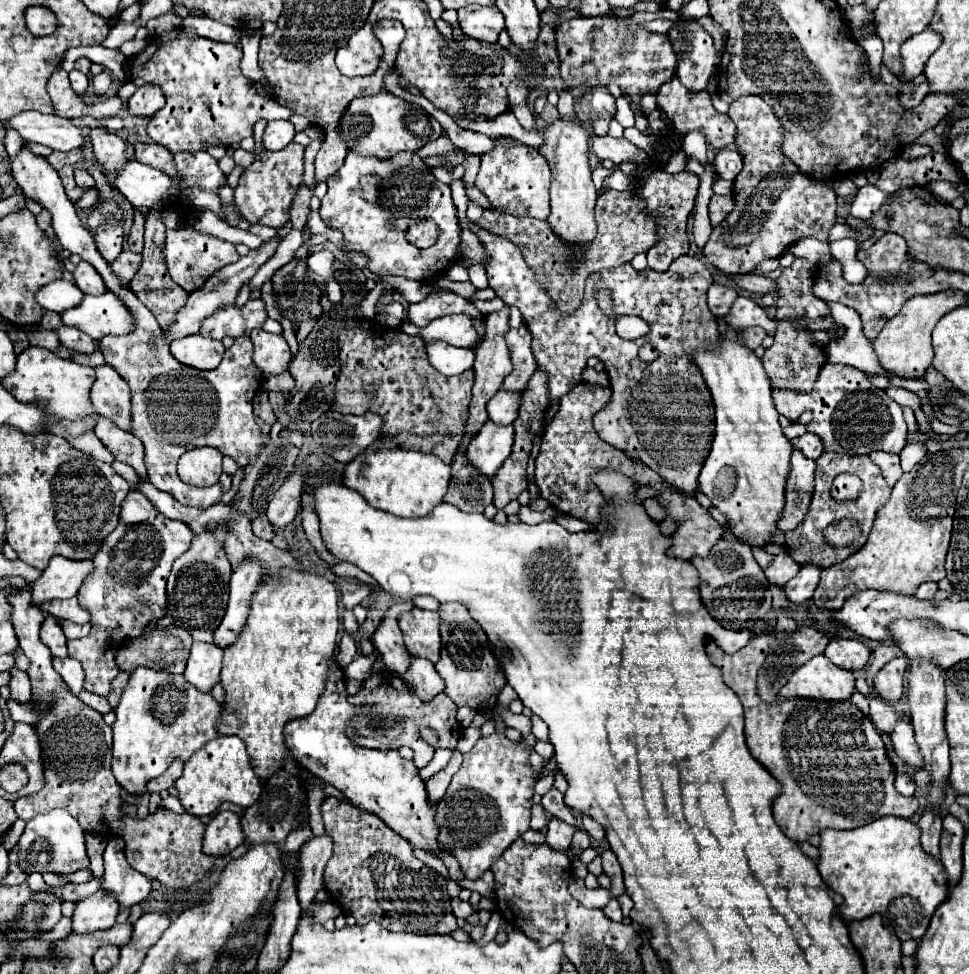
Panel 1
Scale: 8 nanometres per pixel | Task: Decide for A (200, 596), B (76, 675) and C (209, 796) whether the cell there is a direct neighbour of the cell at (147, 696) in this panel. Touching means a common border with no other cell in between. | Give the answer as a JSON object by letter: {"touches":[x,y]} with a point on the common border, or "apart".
{"A":"apart","B":"apart","C":{"touches":[201,746]}}

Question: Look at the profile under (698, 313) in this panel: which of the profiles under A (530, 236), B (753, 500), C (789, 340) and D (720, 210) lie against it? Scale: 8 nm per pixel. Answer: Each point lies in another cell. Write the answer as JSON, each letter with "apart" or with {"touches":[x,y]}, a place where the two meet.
{"A":{"touches":[534,273]},"B":{"touches":[712,401]},"C":"apart","D":"apart"}

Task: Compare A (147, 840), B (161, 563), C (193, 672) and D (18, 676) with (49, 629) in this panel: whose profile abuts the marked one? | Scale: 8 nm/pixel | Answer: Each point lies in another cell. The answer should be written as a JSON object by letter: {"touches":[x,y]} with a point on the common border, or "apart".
{"A":{"touches":[41,638]},"B":{"touches":[66,648]},"C":"apart","D":"apart"}

